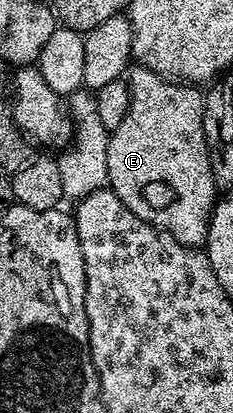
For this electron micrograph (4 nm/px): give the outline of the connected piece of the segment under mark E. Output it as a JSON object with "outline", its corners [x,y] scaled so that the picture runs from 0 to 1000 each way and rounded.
{"outline":[[[605,155],[554,172],[549,206],[549,281],[468,327],[459,349],[468,458],[601,533],[691,547],[773,591],[880,598],[927,453],[876,329],[871,220],[845,206],[708,189]]]}

